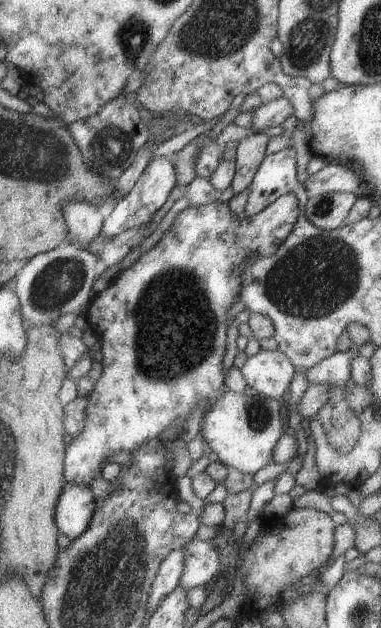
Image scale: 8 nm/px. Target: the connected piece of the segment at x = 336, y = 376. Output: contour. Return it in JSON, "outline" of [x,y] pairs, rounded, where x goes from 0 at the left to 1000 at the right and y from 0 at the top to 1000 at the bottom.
{"outline":[[[921,554],[911,561],[885,559],[874,567],[845,573],[795,591],[811,611],[885,613],[916,608],[921,599],[921,573],[937,567],[940,556]]]}

